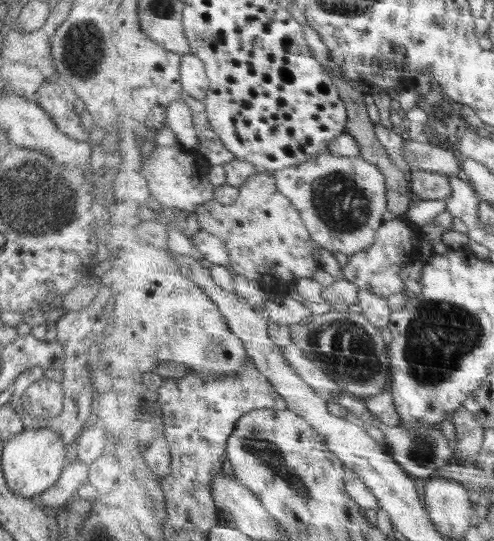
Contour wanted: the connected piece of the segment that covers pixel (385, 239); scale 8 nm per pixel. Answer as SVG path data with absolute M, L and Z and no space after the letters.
M396 217L387 221L379 230L377 241L371 248L350 256L350 262L341 267L342 273L349 281L359 285L361 289L372 291L388 298L397 292L408 292L401 280L401 271L420 259L419 248L415 246L415 237L423 239L420 225L416 225L406 217Z

